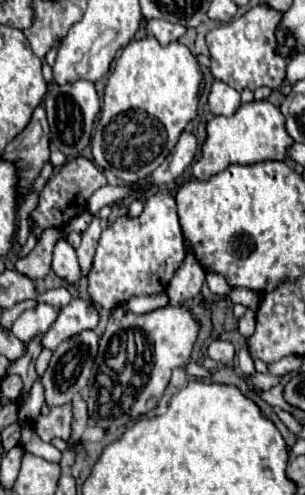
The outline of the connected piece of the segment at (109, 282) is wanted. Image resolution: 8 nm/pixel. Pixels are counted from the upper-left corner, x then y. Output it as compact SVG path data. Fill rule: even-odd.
M161 193L151 195L147 197L145 209L137 219L123 215L113 225L105 227L89 271L89 295L93 303L105 309L115 309L119 303L127 303L129 297L163 293L185 255L187 251L175 199Z

